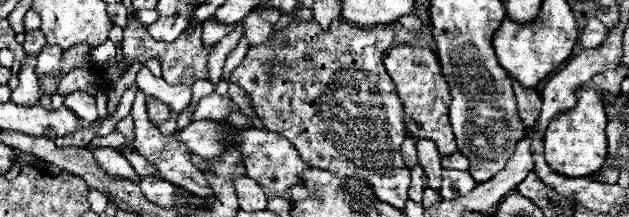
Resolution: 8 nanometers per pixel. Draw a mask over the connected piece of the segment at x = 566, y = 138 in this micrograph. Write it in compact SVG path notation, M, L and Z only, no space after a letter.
M582 86L576 90L576 106L554 116L544 134L544 158L548 166L564 176L592 176L598 172L606 160L606 124L608 116L604 110L602 96L592 86Z

